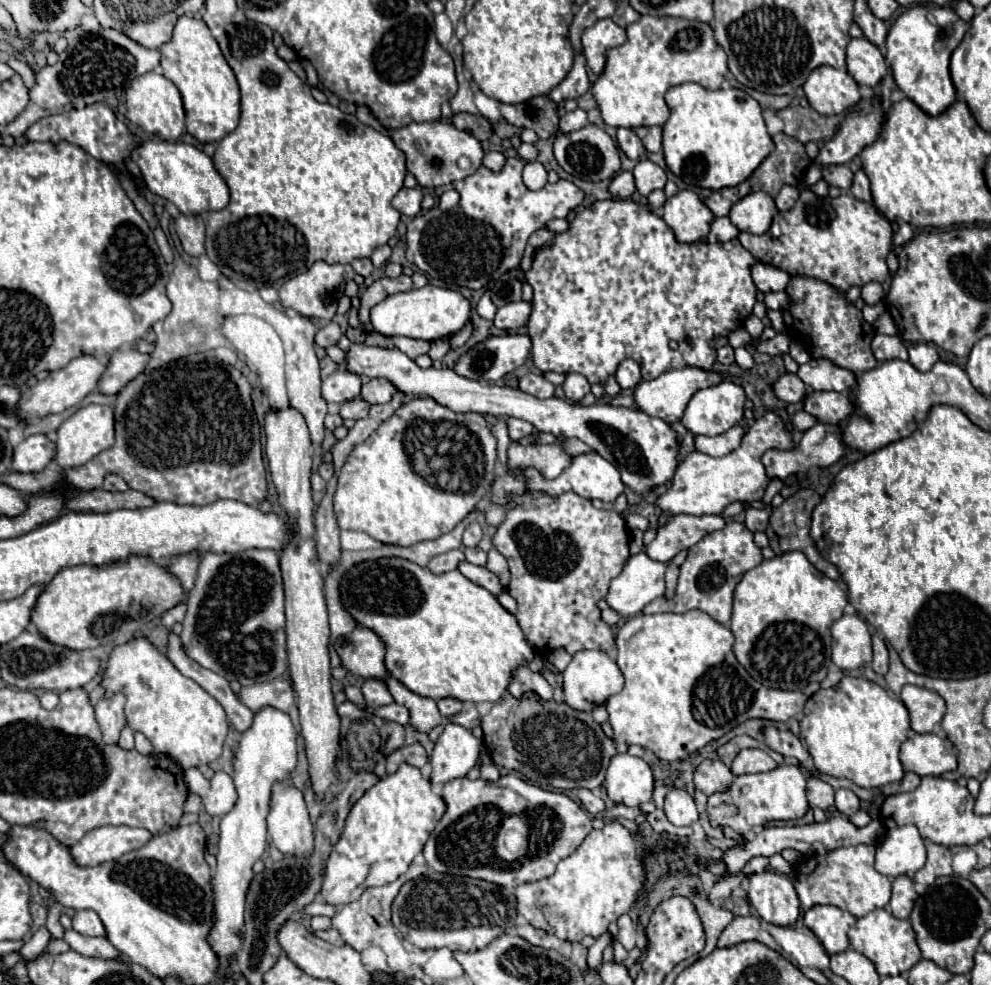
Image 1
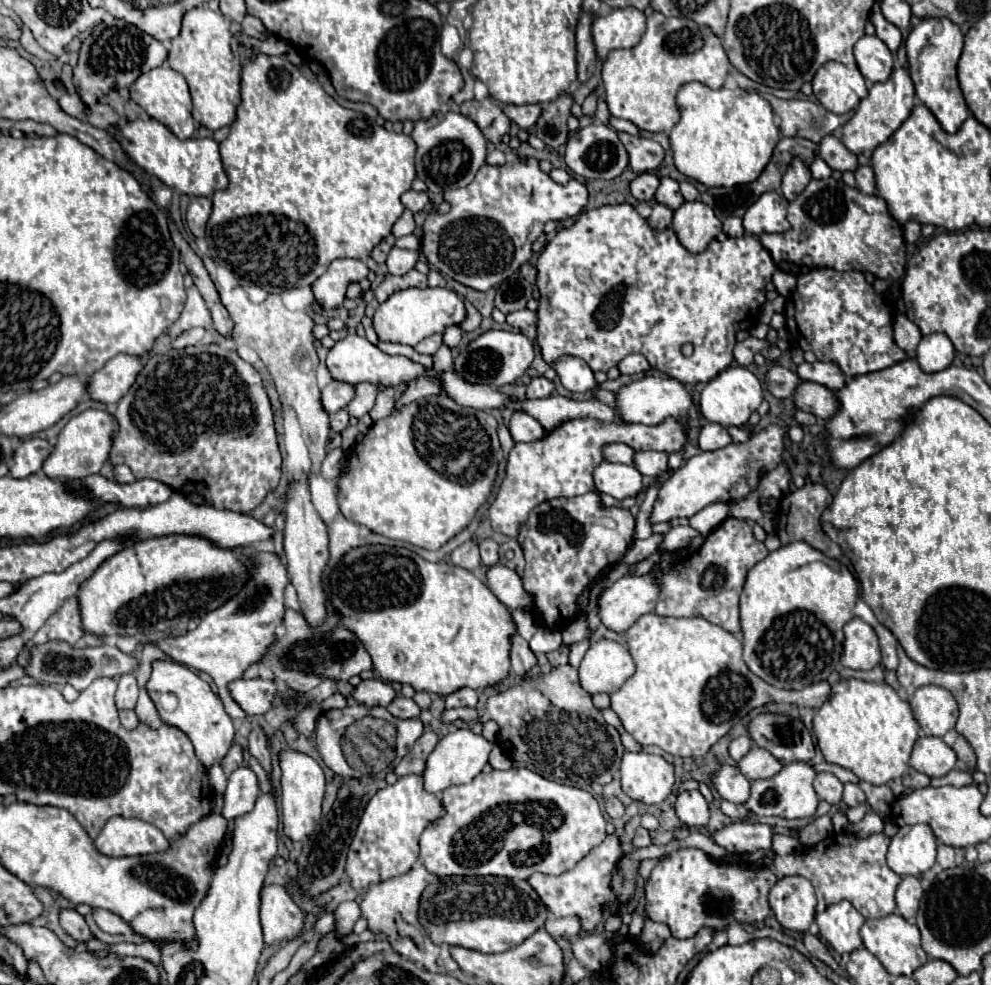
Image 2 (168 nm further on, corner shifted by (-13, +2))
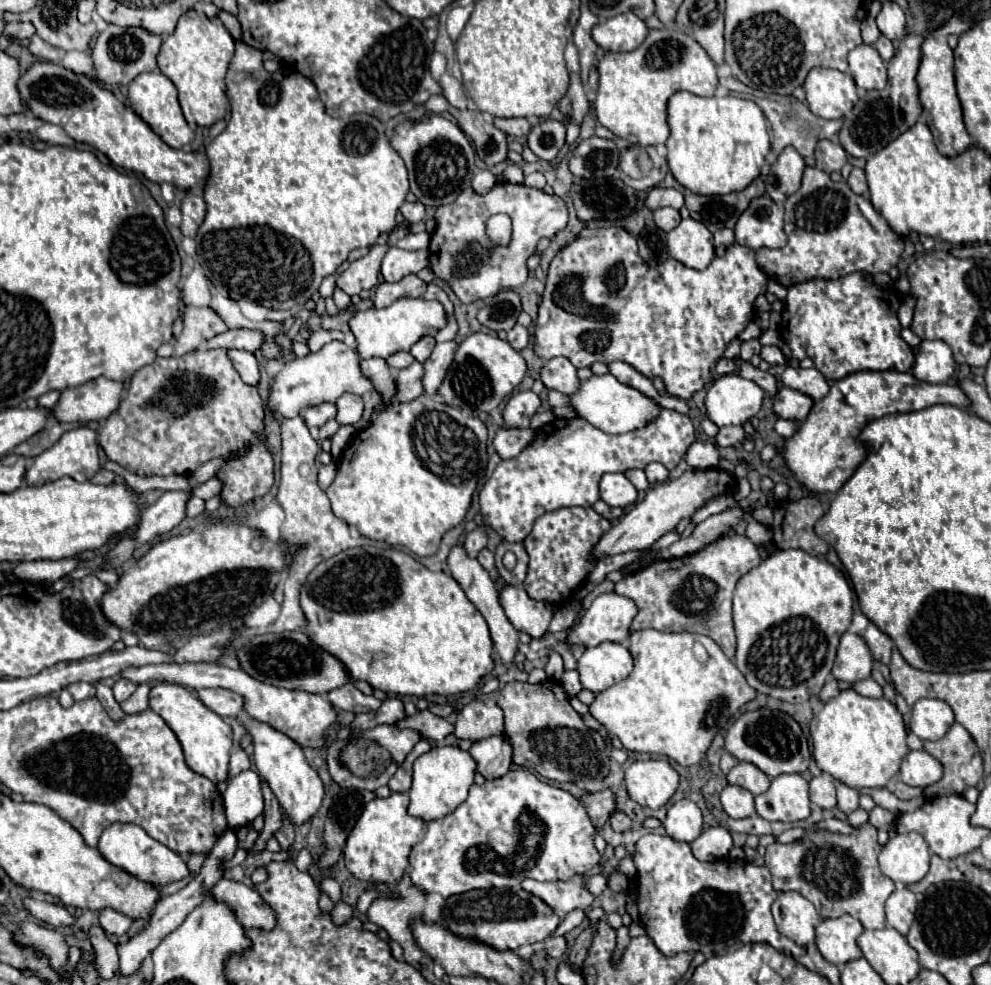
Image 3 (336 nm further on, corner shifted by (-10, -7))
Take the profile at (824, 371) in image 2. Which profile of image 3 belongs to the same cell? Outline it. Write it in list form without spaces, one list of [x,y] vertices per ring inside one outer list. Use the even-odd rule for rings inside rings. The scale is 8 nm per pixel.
[[[787,367],[785,373],[781,375],[781,383],[791,387],[791,389],[797,389],[797,391],[809,395],[809,397],[813,397],[815,401],[823,399],[827,395],[827,391],[829,391],[827,379],[815,367],[811,367],[811,369]]]

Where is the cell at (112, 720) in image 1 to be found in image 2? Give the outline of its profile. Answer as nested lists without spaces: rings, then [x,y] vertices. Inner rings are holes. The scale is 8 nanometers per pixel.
[[[124,674],[118,678],[118,690],[116,690],[116,706],[122,708],[134,708],[138,700],[138,684],[134,674]]]

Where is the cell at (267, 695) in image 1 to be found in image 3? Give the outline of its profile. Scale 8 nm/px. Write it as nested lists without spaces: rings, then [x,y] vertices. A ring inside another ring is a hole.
[[[199,689],[197,697],[221,717],[239,717],[245,711],[245,701],[239,693],[227,689]]]

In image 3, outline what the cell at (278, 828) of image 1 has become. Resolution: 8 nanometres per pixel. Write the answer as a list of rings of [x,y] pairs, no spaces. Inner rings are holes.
[[[237,717],[237,719],[253,735],[255,765],[257,765],[261,777],[273,789],[277,801],[281,803],[281,809],[285,811],[285,815],[289,817],[289,821],[293,825],[305,825],[319,811],[319,807],[321,807],[321,801],[323,801],[323,781],[309,767],[309,763],[305,761],[305,755],[303,755],[301,747],[293,739],[289,739],[281,731],[275,731],[267,723],[259,723],[259,721],[247,719],[247,717]]]

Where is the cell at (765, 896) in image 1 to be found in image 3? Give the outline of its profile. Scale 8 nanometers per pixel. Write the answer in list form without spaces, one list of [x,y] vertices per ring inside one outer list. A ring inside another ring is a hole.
[[[789,893],[785,899],[777,899],[771,907],[775,925],[779,931],[801,947],[815,939],[815,925],[819,923],[815,905],[799,893]]]

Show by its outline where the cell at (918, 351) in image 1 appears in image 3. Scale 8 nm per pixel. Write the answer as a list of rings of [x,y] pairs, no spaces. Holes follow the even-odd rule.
[[[921,341],[913,351],[915,365],[913,375],[925,383],[945,383],[955,373],[953,353],[943,341]]]

